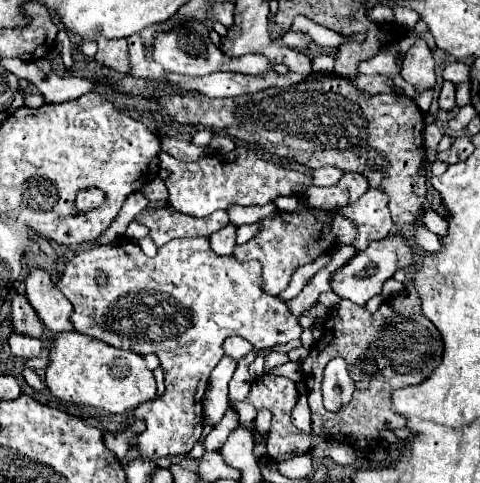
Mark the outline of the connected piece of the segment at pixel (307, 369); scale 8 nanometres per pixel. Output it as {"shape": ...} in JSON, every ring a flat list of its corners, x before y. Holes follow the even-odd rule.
{"shape":[[413,288,403,290,397,298,391,298,389,302,383,302,379,306,379,310,373,314,367,312,363,306,357,306,349,300,341,300,335,308,329,310,329,314,325,318,325,326,323,326,323,338,313,344,307,360,301,364,303,378,309,388,307,396,309,396,309,408,311,408,311,418,313,418,313,434,323,436,323,438,341,440,353,448,365,450,379,438,379,430,403,428,405,418,401,418,399,414,393,414,389,408,391,392,397,388,405,388,405,386,423,382,441,362,441,354,443,354,443,342,441,342,439,330,431,324,431,320,427,320,421,314,421,300],[333,356,345,358,349,372,355,378,355,396,349,402,349,406,345,406,345,410,341,410,341,414,329,412,324,408,321,391,321,378,323,378,325,366]]}

